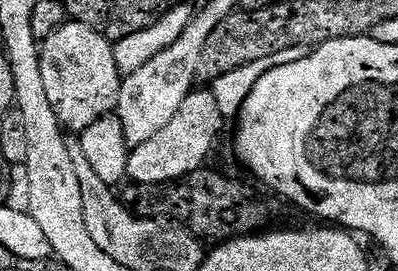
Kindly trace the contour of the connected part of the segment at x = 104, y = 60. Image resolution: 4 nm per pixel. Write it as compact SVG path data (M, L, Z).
M79 21L65 22L40 43L41 78L49 104L66 131L81 134L119 105L122 73L116 64L114 45Z

